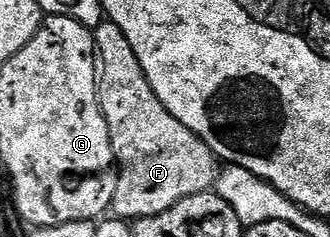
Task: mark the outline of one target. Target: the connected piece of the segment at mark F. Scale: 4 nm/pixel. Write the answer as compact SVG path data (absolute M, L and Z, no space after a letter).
M114 21L102 22L98 29L92 30L92 35L99 54L97 94L107 119L119 174L110 210L116 218L128 221L157 217L183 198L212 190L218 179L219 161L203 139L183 127L163 107L135 55L131 38L123 35Z

